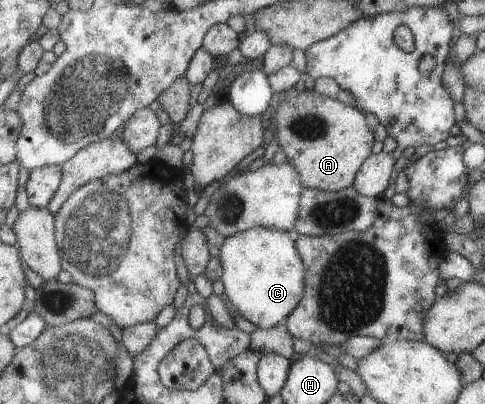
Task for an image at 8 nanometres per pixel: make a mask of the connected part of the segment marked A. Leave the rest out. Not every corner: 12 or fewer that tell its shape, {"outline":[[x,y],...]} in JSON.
{"outline":[[290,88],[271,118],[303,189],[337,192],[373,133],[335,97]]}

